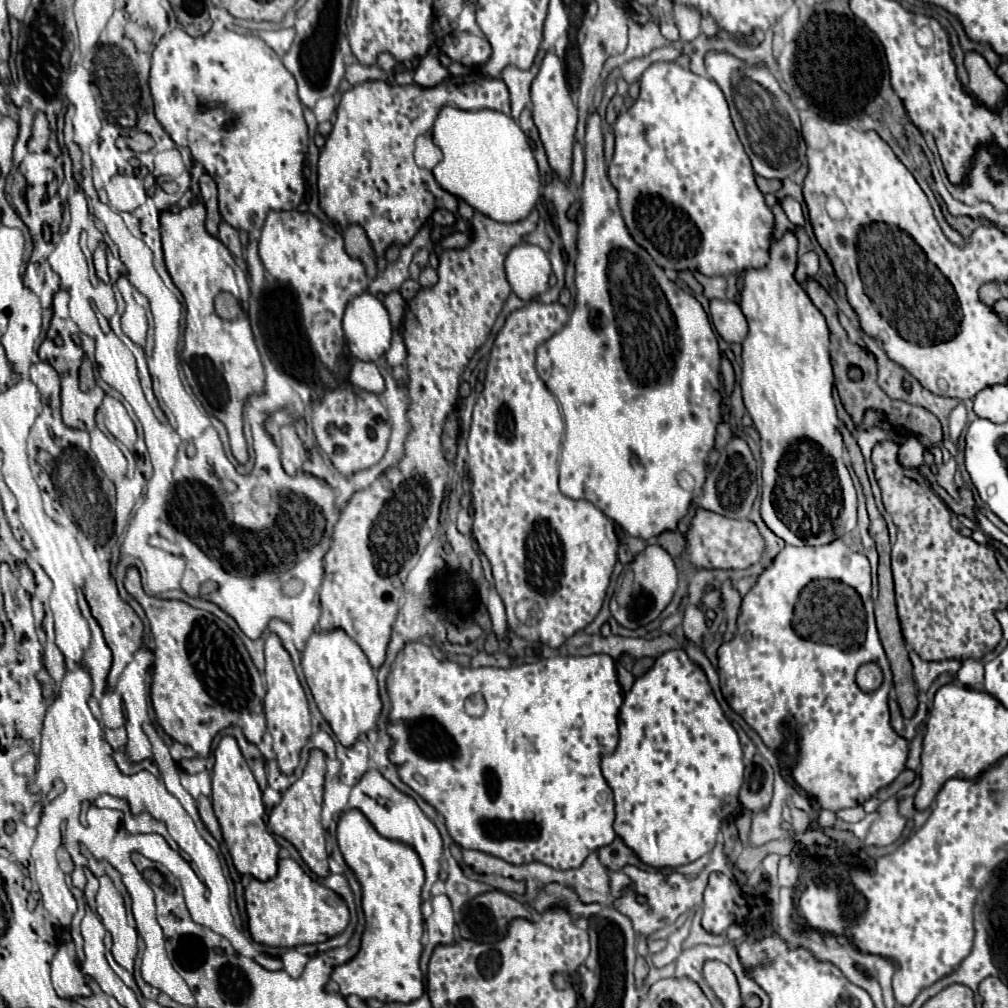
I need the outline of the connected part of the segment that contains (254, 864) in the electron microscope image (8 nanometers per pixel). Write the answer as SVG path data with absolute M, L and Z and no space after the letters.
M224 736L214 752L214 768L212 768L212 806L214 814L220 822L224 842L232 856L234 868L240 874L246 874L256 880L272 880L278 872L278 844L272 834L268 834L264 824L264 802L258 782L254 780L242 752L232 736Z

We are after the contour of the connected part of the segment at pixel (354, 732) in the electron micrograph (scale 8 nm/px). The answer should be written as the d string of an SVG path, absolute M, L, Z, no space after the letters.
M344 630L312 634L302 652L302 668L318 710L344 748L352 748L362 736L378 730L382 700L376 674L360 646Z

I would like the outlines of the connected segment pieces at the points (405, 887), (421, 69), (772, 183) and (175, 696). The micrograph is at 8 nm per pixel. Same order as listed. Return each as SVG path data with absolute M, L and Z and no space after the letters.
M348 810L342 814L338 822L338 846L342 850L342 856L346 864L354 870L360 886L362 886L362 910L366 918L366 928L362 934L362 946L360 952L346 964L336 966L332 972L332 980L340 986L340 994L344 998L358 996L360 1000L382 1000L382 1002L412 1002L418 1000L424 994L424 982L422 972L418 966L420 954L422 954L422 884L424 884L424 870L420 864L418 854L394 840L382 838L374 826L366 820L366 816L360 810Z
M434 46L424 60L420 60L420 66L414 72L414 82L422 88L436 88L438 84L442 84L446 78L450 76L450 72L438 62L438 46Z
M758 178L756 180L758 188L764 192L764 194L776 194L780 188L782 188L782 182L780 180L766 180L766 178Z
M136 568L126 572L124 586L144 608L156 640L150 696L156 720L164 732L204 758L210 756L214 736L228 726L240 726L248 742L260 744L266 732L262 706L266 690L242 640L210 612L184 602L148 596Z

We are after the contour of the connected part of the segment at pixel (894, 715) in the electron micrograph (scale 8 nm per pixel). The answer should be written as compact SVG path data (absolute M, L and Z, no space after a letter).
M894 698L890 700L890 724L892 724L892 728L894 728L898 734L902 734L902 730L904 730L904 718L902 718L900 708L898 708L898 702L896 702Z

